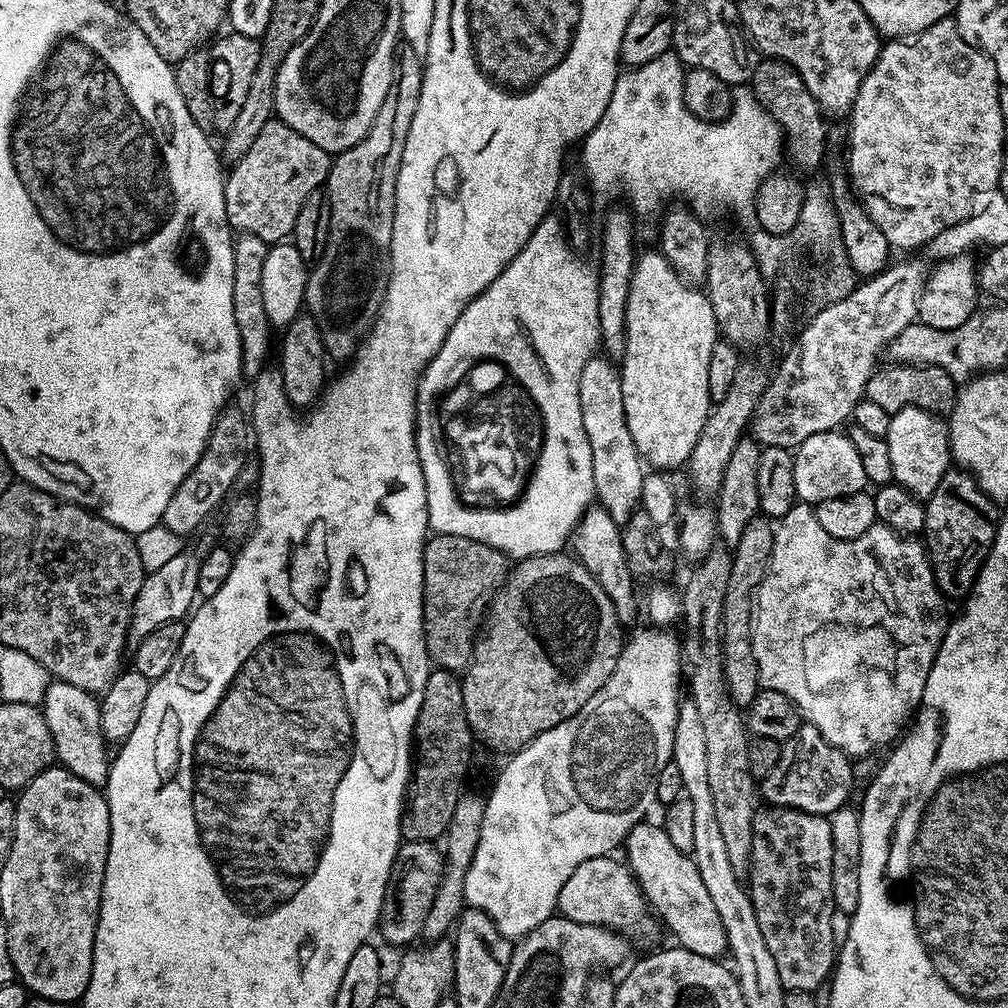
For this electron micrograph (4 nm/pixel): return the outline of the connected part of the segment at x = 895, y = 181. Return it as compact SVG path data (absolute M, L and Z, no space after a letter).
M955 19L939 20L934 26L926 26L926 30L915 32L909 36L897 36L889 39L883 45L866 78L862 80L862 86L858 86L858 98L854 98L852 111L848 124L848 168L846 175L851 183L852 191L860 205L866 210L868 217L886 234L889 245L896 248L920 248L923 249L942 230L986 210L990 198L997 195L1000 186L1000 171L1002 170L1002 158L1006 155L1004 140L1006 133L1002 130L1002 109L998 107L998 94L1001 90L1001 82L998 78L998 70L994 62L985 52L979 48L970 46L966 38L958 30Z

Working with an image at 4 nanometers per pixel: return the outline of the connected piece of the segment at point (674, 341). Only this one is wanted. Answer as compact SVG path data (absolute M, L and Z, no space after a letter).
M653 250L653 252L641 251L637 255L636 268L630 278L630 298L626 298L626 354L624 359L619 361L618 371L622 394L624 395L626 426L630 426L630 438L634 438L634 446L645 465L651 466L656 470L668 470L664 468L683 469L687 465L690 454L694 450L694 442L698 442L698 434L702 434L702 426L706 426L706 418L714 403L706 386L706 374L710 370L710 350L714 350L717 339L718 333L716 331L714 310L710 306L707 295L699 287L684 281L670 266L670 262L664 257L663 252L659 250Z

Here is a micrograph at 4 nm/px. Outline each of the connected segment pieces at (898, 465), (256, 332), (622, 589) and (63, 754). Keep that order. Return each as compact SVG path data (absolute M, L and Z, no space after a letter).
M907 407L890 415L890 426L886 437L890 446L890 466L895 483L917 496L921 502L938 490L938 482L948 473L953 463L948 445L948 425L939 415L925 408Z
M240 234L234 240L234 318L238 322L242 342L243 375L254 378L269 363L268 351L273 351L273 325L268 322L266 306L262 306L262 262L266 260L269 241Z
M590 506L584 511L583 518L576 523L576 529L572 531L570 548L573 548L571 551L575 559L579 560L582 567L596 579L598 586L606 590L621 625L628 626L635 622L636 616L638 620L638 588L636 592L635 586L632 585L634 577L626 562L626 550L622 546L620 537L621 531L621 525L610 518L605 508Z
M53 679L44 692L42 711L46 726L50 726L50 738L54 738L56 760L66 771L82 778L82 782L103 789L108 782L110 752L108 756L109 745L102 734L97 697L78 686L70 686L66 682Z

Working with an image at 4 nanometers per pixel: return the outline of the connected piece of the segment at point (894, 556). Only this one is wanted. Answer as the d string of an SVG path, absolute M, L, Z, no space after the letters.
M797 502L793 508L786 510L784 516L775 521L774 546L770 554L768 572L764 576L764 581L760 583L760 589L756 591L754 601L752 645L754 658L758 662L761 685L770 690L778 690L778 694L786 694L786 698L790 698L790 702L796 704L801 717L807 723L813 724L822 734L822 738L826 738L826 742L845 752L849 758L868 756L879 748L887 749L905 731L906 725L920 707L926 678L930 674L932 663L942 646L950 623L950 611L948 612L947 606L949 607L946 597L937 586L932 573L932 561L928 558L928 549L919 539L902 536L893 528L888 528L879 522L870 526L866 534L853 540L830 538L830 534L826 534L826 530L822 530L822 526L818 523L815 507Z

